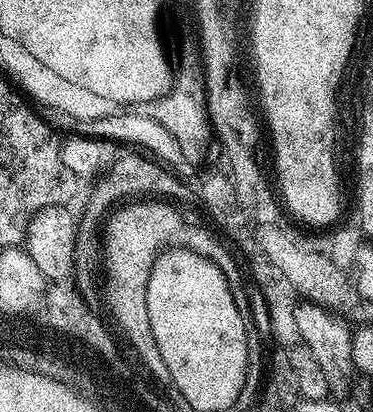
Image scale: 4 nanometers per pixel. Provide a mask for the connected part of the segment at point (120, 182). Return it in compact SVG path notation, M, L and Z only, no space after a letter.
M132 151L136 153L126 153L123 152L121 156L119 156L118 160L111 163L109 169L106 170L105 173L101 174L93 182L92 188L94 190L90 193L90 202L87 203L86 206L82 209L82 217L77 218L76 221L76 236L74 238L74 277L75 283L78 285L79 293L84 299L84 303L87 304L88 308L93 311L98 311L103 308L103 301L99 294L99 290L91 285L91 280L93 277L91 276L91 270L88 266L88 263L96 256L96 240L94 240L95 235L95 222L99 222L103 220L107 214L111 212L117 206L118 200L120 199L121 193L130 193L134 190L158 190L161 193L170 193L174 194L178 197L189 197L192 192L191 186L186 186L184 182L181 181L180 178L177 177L177 172L171 171L165 164L159 163L153 156L143 155L141 152Z

